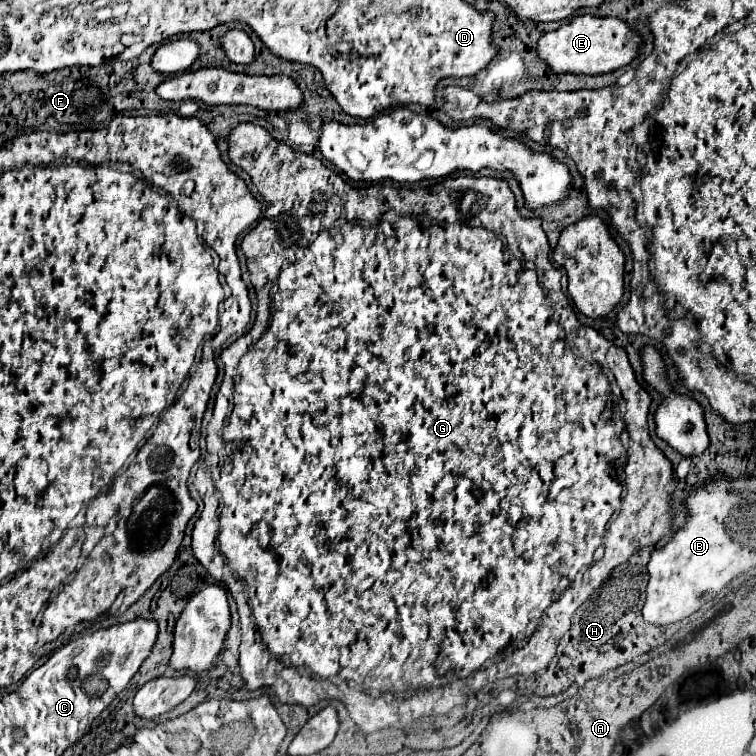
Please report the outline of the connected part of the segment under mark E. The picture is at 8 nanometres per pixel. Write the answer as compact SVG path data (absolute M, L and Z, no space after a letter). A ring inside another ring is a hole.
M581 15L561 25L559 29L545 33L537 41L537 55L543 59L553 73L585 73L599 75L615 71L631 63L639 49L639 37L621 19Z

